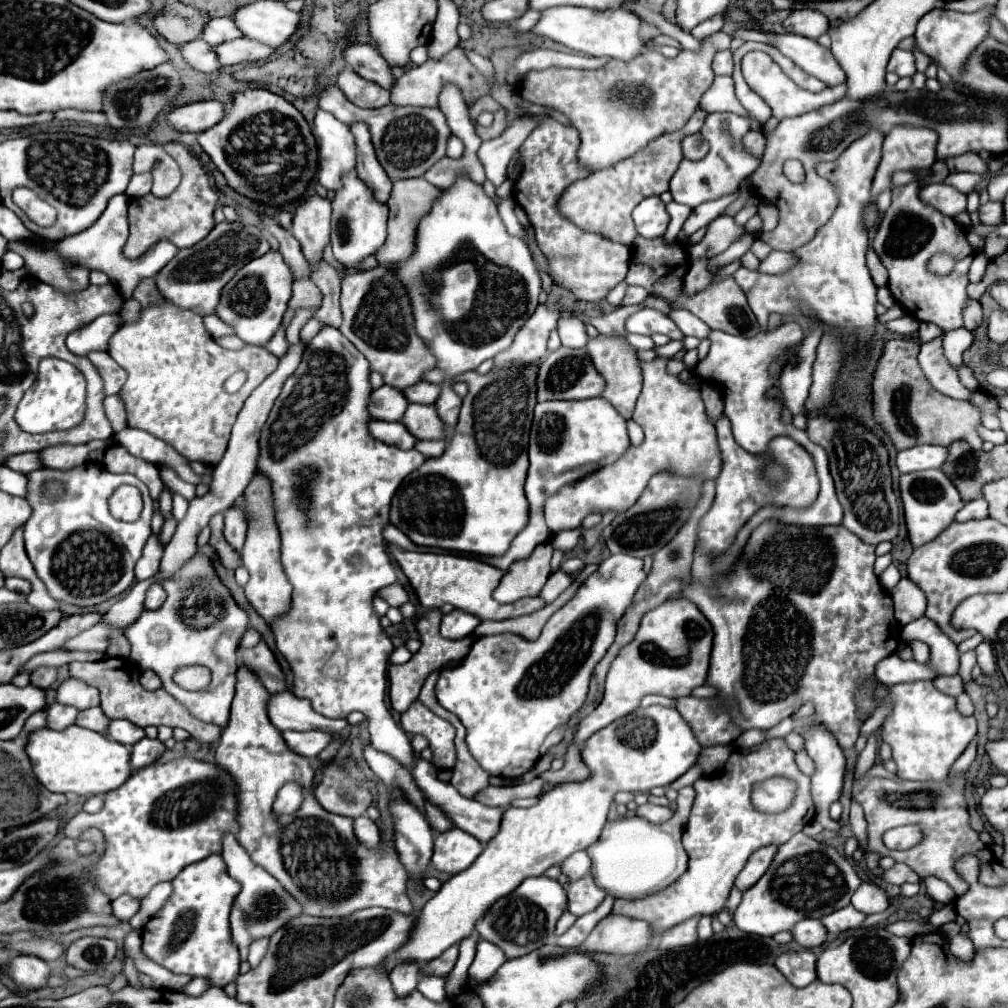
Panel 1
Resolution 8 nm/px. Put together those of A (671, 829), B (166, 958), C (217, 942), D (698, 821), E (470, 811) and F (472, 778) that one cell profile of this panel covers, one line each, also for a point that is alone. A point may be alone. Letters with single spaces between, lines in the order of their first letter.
A
B C
D
E
F

